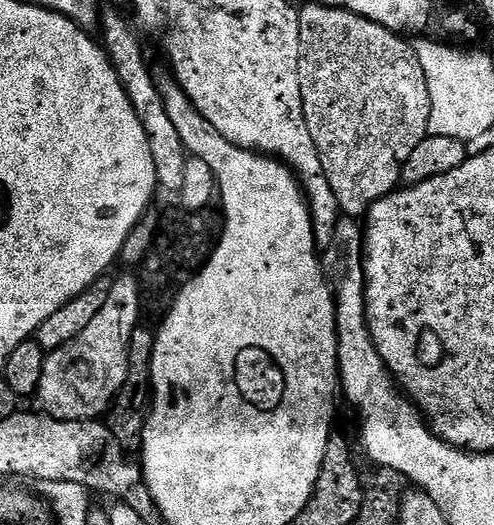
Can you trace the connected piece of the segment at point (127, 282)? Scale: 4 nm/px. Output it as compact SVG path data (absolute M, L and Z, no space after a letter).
M117 276L112 282L110 295L106 295L106 304L90 322L90 327L86 327L78 339L66 343L66 347L45 356L42 383L38 390L39 408L47 416L63 421L103 418L128 382L130 339L141 324L140 317L142 306L137 278Z

